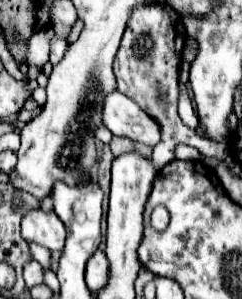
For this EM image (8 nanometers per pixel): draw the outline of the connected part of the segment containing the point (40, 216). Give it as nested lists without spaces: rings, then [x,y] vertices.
[[[29,211],[21,221],[21,235],[27,243],[37,243],[49,251],[61,251],[65,245],[65,225],[53,211]]]

